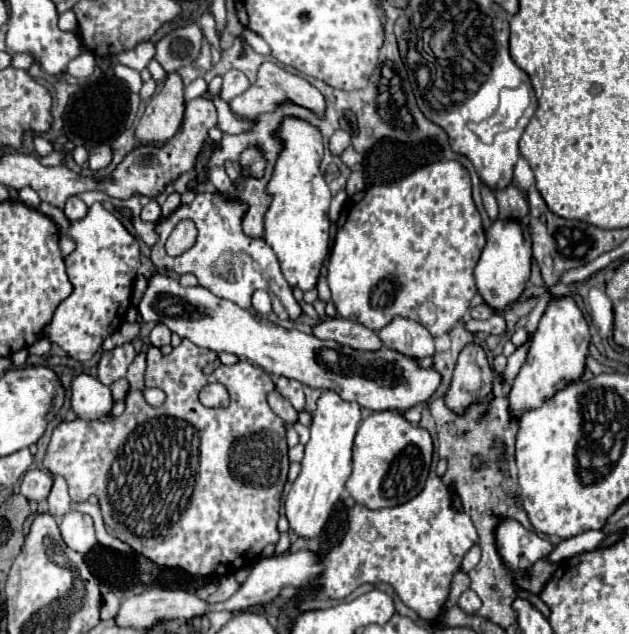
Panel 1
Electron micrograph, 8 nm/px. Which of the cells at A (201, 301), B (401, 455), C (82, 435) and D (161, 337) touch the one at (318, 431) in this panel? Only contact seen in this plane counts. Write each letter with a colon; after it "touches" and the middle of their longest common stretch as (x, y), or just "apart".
A: touches (342, 398)
B: touches (351, 456)
C: touches (282, 504)
D: apart

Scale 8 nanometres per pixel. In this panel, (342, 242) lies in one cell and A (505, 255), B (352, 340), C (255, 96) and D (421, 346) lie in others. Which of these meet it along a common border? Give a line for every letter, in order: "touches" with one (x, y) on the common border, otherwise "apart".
A: touches (478, 261)
B: touches (358, 323)
C: apart
D: touches (409, 319)

